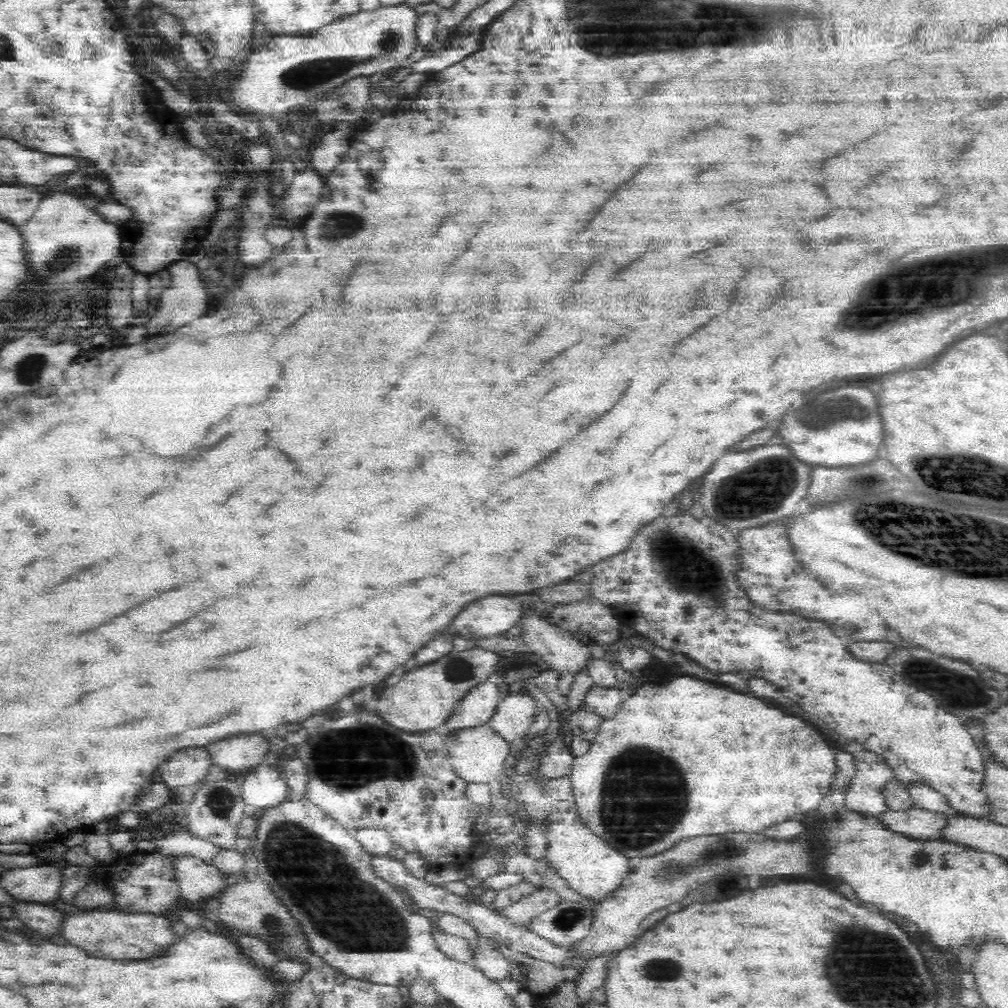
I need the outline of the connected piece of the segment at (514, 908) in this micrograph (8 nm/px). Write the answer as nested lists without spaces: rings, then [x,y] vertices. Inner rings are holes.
[[[538,888],[520,902],[505,908],[502,913],[513,923],[520,925],[525,917],[536,916],[537,913],[546,912],[549,908],[558,906],[560,903],[562,903],[560,894],[553,888]]]

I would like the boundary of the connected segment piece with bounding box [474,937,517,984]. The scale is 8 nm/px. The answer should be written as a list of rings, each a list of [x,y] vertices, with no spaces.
[[[480,937],[479,949],[475,952],[475,967],[486,976],[490,982],[500,983],[503,980],[517,976],[517,970],[492,947],[492,939]]]

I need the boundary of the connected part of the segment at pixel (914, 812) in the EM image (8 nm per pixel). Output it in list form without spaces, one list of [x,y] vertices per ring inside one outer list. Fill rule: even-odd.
[[[914,806],[904,810],[887,808],[874,817],[884,830],[921,841],[938,840],[937,830],[944,824],[944,815],[930,813]]]

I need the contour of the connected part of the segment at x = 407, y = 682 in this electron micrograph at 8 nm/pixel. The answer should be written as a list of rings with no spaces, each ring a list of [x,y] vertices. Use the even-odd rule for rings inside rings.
[[[479,646],[469,651],[452,651],[452,654],[439,658],[430,666],[404,674],[396,686],[386,688],[382,696],[377,699],[376,716],[398,731],[409,733],[434,731],[448,722],[448,716],[452,714],[453,707],[460,698],[477,684],[495,676],[494,666],[497,660],[498,656],[486,646]]]

